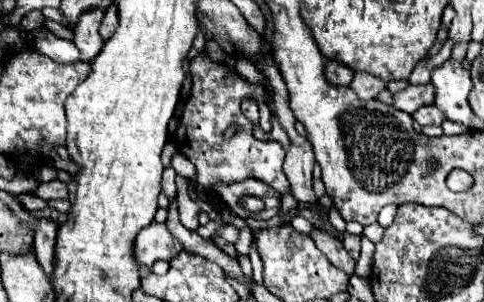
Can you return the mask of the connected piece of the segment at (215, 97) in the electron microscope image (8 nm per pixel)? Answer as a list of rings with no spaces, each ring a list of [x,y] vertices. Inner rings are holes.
[[[204,53],[190,61],[190,71],[192,71],[192,91],[190,99],[184,105],[182,119],[178,123],[176,149],[196,165],[198,173],[194,177],[194,183],[212,189],[216,183],[236,183],[254,177],[272,185],[280,195],[284,195],[290,189],[286,175],[282,173],[286,151],[282,149],[282,145],[278,145],[272,139],[268,141],[256,139],[252,135],[254,125],[240,111],[240,103],[244,99],[254,99],[260,107],[260,127],[266,133],[272,129],[270,109],[266,109],[264,101],[266,93],[262,93],[262,85],[248,83],[230,67],[210,61]],[[232,123],[238,123],[242,129],[234,137],[226,139],[224,131]]]

